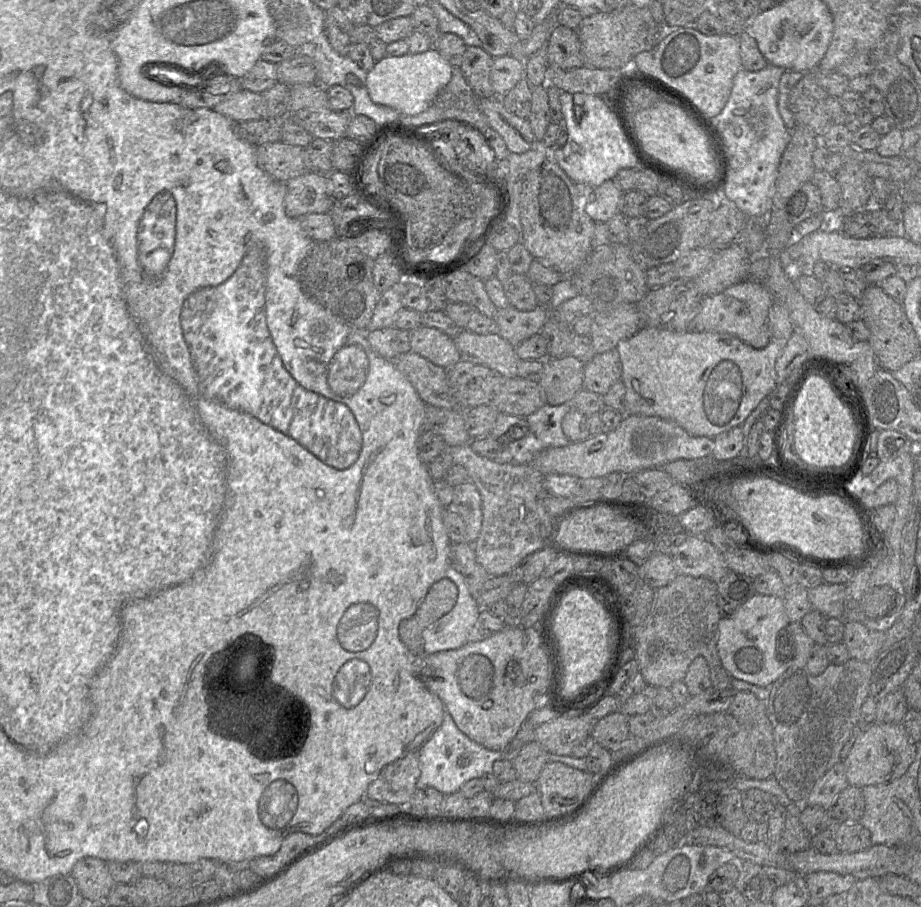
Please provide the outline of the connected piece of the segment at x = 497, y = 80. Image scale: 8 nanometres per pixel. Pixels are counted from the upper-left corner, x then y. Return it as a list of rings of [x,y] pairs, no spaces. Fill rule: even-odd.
[[[512,55],[493,58],[490,80],[496,97],[509,92],[521,79],[525,78],[525,60]]]

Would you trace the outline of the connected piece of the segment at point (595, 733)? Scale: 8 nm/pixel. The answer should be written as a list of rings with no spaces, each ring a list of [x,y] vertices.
[[[620,710],[610,713],[595,722],[591,735],[607,750],[616,749],[630,735],[628,719]]]

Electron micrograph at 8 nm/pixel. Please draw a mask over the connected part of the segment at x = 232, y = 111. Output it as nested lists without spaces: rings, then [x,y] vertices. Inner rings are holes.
[[[241,89],[212,109],[233,122],[258,120],[263,114],[263,97],[260,93]]]

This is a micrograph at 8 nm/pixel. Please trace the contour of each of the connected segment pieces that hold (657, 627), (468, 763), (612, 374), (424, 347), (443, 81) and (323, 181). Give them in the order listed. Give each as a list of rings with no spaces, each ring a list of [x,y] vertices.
[[[678,574],[667,585],[655,589],[649,614],[641,624],[632,628],[635,659],[647,685],[670,688],[675,682],[684,680],[691,662],[696,657],[703,656],[710,669],[712,687],[718,690],[731,688],[731,676],[724,668],[717,648],[720,620],[717,582],[713,580]]]
[[[445,710],[440,727],[420,747],[420,777],[417,789],[433,787],[449,795],[458,792],[460,787],[473,778],[481,778],[485,773],[493,773],[493,764],[502,759],[505,752],[488,749],[464,734],[456,725],[451,714]]]
[[[617,349],[596,354],[584,365],[583,388],[604,396],[622,378],[622,363]]]
[[[419,326],[409,331],[411,351],[435,365],[449,369],[461,360],[454,338],[437,328]]]
[[[435,48],[420,54],[385,56],[367,72],[366,88],[373,103],[395,109],[401,115],[414,116],[424,112],[446,86],[452,76],[452,66]]]
[[[307,171],[285,184],[285,210],[292,218],[328,213],[334,203],[328,195],[327,175]]]

